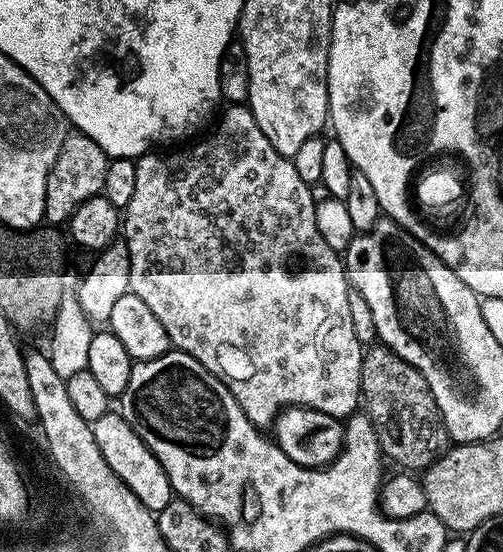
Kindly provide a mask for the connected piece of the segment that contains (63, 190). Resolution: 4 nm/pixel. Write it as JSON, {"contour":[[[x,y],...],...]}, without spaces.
{"contour":[[[72,130],[65,135],[62,146],[58,150],[58,158],[46,182],[44,220],[49,225],[63,225],[72,215],[72,211],[82,202],[103,193],[109,159],[108,153],[102,150],[102,146],[98,146],[98,142],[94,142],[94,138],[90,138],[85,132]]]}

